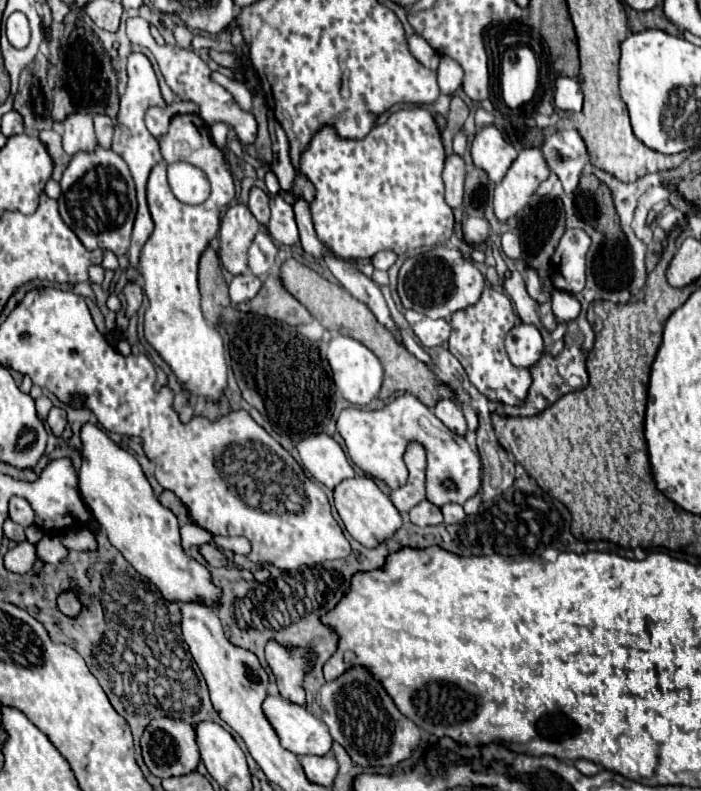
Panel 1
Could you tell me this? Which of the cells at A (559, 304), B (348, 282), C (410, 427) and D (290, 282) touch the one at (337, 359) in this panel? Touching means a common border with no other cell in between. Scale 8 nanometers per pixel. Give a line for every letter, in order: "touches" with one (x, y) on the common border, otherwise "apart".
A: apart
B: apart
C: touches (357, 405)
D: touches (373, 354)

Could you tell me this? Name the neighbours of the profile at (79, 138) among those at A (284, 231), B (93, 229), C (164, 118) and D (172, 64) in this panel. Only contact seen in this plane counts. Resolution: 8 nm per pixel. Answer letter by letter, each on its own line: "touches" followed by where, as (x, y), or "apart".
A: apart
B: touches (84, 151)
C: apart
D: apart

